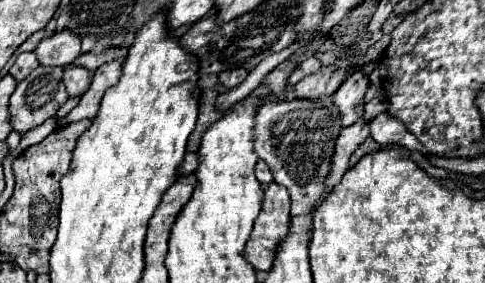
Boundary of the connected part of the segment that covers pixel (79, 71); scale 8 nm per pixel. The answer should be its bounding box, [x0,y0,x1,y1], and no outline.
[63,67,91,97]

